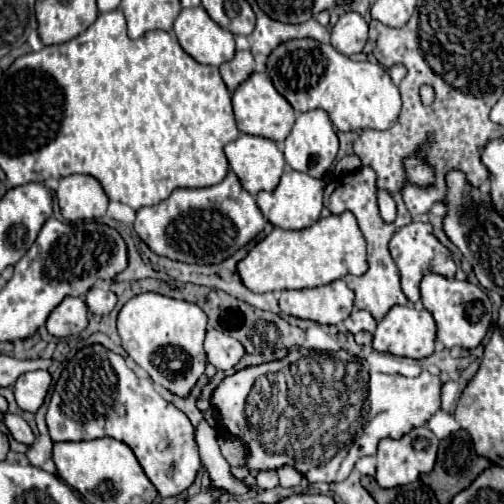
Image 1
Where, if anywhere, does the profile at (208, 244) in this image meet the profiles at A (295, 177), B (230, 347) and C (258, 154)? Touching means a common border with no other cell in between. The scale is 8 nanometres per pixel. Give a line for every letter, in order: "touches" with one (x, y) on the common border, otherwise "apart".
A: touches (260, 209)
B: apart
C: touches (241, 183)

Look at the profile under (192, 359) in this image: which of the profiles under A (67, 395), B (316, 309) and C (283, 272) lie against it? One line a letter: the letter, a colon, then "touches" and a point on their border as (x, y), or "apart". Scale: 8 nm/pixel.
A: touches (152, 382)
B: apart
C: apart

